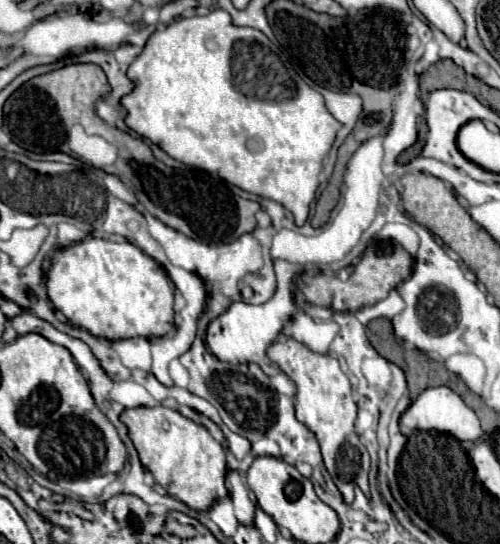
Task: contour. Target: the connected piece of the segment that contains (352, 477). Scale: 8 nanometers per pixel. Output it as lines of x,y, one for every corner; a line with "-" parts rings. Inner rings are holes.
291,337
283,341
275,341
267,349
267,357
295,381
297,385
295,415
317,435
325,467
331,473
339,491
343,493
343,499
351,503
355,497
353,487
361,471
361,457
363,457
363,471
369,471
369,453
359,441
357,433
353,431
353,423
357,419
357,405
351,395
349,377
343,373
339,361
333,355
315,353
307,345

